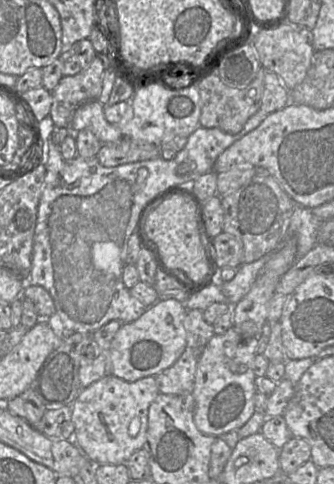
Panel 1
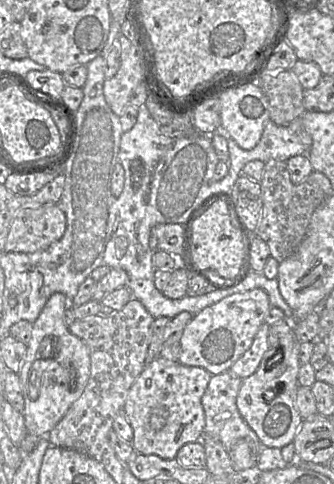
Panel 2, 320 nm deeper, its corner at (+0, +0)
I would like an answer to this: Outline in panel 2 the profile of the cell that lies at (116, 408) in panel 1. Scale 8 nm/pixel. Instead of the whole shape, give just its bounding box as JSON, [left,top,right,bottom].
[124,358,212,460]

